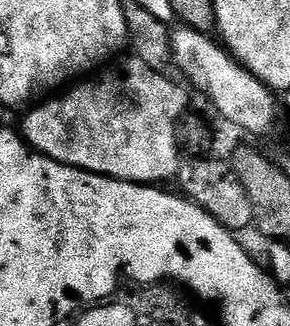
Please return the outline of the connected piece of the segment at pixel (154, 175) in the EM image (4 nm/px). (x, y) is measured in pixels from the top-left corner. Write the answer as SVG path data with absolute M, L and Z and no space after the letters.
M129 57L123 63L117 63L47 98L50 99L47 103L39 107L31 106L31 111L22 119L20 134L35 151L69 167L91 171L93 175L106 175L109 179L123 179L129 183L165 184L165 179L173 180L178 173L180 152L174 126L187 110L186 95L169 79L169 74L148 68L138 58Z

